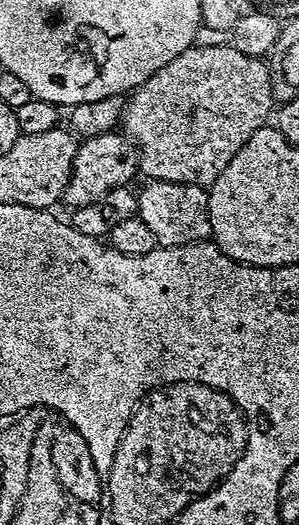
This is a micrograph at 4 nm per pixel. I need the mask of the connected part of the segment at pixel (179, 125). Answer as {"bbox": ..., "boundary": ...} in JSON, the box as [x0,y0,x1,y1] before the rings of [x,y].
{"bbox":[120,43,276,186],"boundary":[[[231,43],[220,46],[191,46],[185,48],[180,54],[176,54],[176,58],[172,58],[172,62],[160,66],[160,70],[156,70],[156,74],[149,76],[139,88],[135,88],[133,92],[126,96],[126,105],[122,111],[120,128],[136,149],[138,153],[138,172],[141,175],[146,175],[145,179],[147,181],[163,180],[164,182],[209,186],[216,182],[216,178],[220,178],[224,166],[228,166],[228,162],[232,162],[232,158],[236,158],[236,150],[240,150],[240,146],[244,146],[244,142],[248,142],[248,138],[252,138],[252,134],[256,134],[256,130],[267,127],[269,120],[266,119],[269,116],[271,119],[275,104],[276,101],[270,85],[270,70],[265,59],[240,54],[240,50],[236,50]]]}

